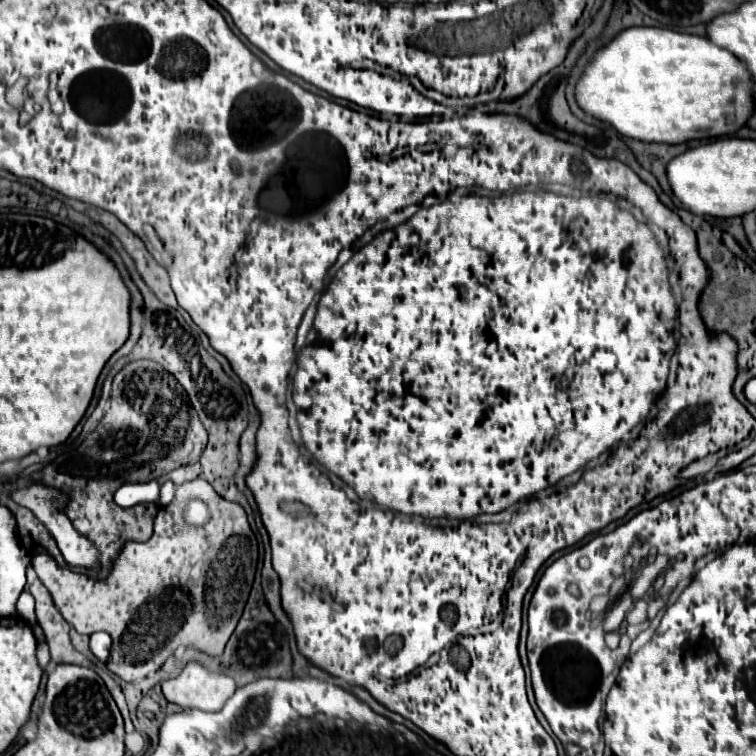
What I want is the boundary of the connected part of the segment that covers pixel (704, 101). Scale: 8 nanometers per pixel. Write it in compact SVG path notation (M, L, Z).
M626 28L622 30L618 36L614 36L606 46L602 46L600 50L596 50L596 54L588 60L588 66L584 68L582 76L576 82L574 88L576 94L576 102L578 106L592 118L608 122L610 126L614 126L622 136L634 138L634 140L642 140L642 142L666 142L666 144L680 144L686 140L702 140L702 138L714 138L714 136L722 136L722 134L730 134L736 132L740 126L746 124L746 120L750 118L754 106L752 106L752 98L748 98L750 90L748 90L748 74L744 74L744 66L740 66L740 62L736 62L732 58L732 54L728 52L720 52L716 46L712 46L712 42L706 42L706 38L702 36L692 36L692 34L680 34L674 30L666 30L666 28Z

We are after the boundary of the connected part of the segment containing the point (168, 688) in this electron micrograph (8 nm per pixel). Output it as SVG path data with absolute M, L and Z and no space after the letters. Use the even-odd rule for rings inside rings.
M190 660L176 678L162 682L166 700L178 704L180 708L220 710L234 690L236 682L232 676L210 672L196 660Z

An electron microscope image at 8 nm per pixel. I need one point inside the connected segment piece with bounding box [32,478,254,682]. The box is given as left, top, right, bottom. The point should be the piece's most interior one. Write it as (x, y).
(153, 601)

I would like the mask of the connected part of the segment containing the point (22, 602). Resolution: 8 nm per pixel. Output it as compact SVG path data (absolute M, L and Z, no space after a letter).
M22 592L18 602L16 602L16 612L20 618L24 618L30 626L36 626L38 620L36 620L36 612L34 612L34 598L28 594L28 592Z

